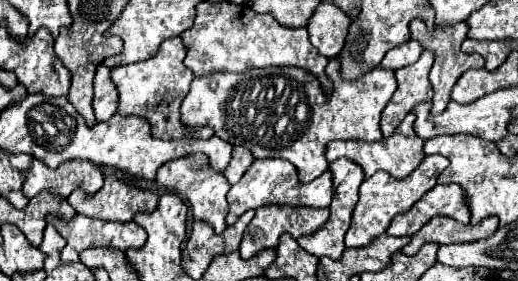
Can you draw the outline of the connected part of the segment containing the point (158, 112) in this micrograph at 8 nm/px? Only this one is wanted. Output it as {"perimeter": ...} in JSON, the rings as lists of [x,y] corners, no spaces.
{"perimeter":[[[171,37],[161,43],[157,55],[145,61],[111,69],[113,83],[119,91],[117,113],[123,117],[129,115],[147,117],[147,121],[151,121],[152,134],[157,138],[179,139],[179,133],[187,133],[187,131],[193,131],[195,137],[203,137],[203,139],[211,137],[213,131],[209,127],[183,127],[183,123],[179,121],[179,105],[193,81],[193,73],[183,65],[183,59],[185,59],[185,47],[181,39]]]}

